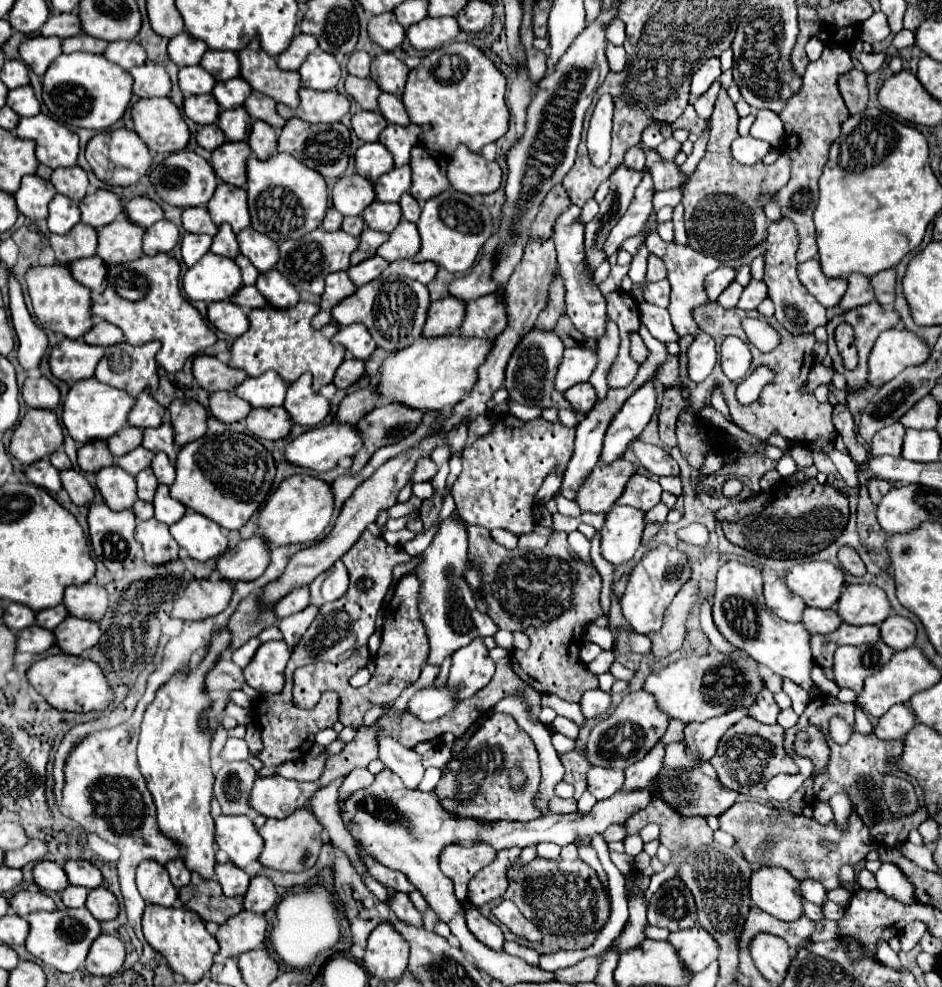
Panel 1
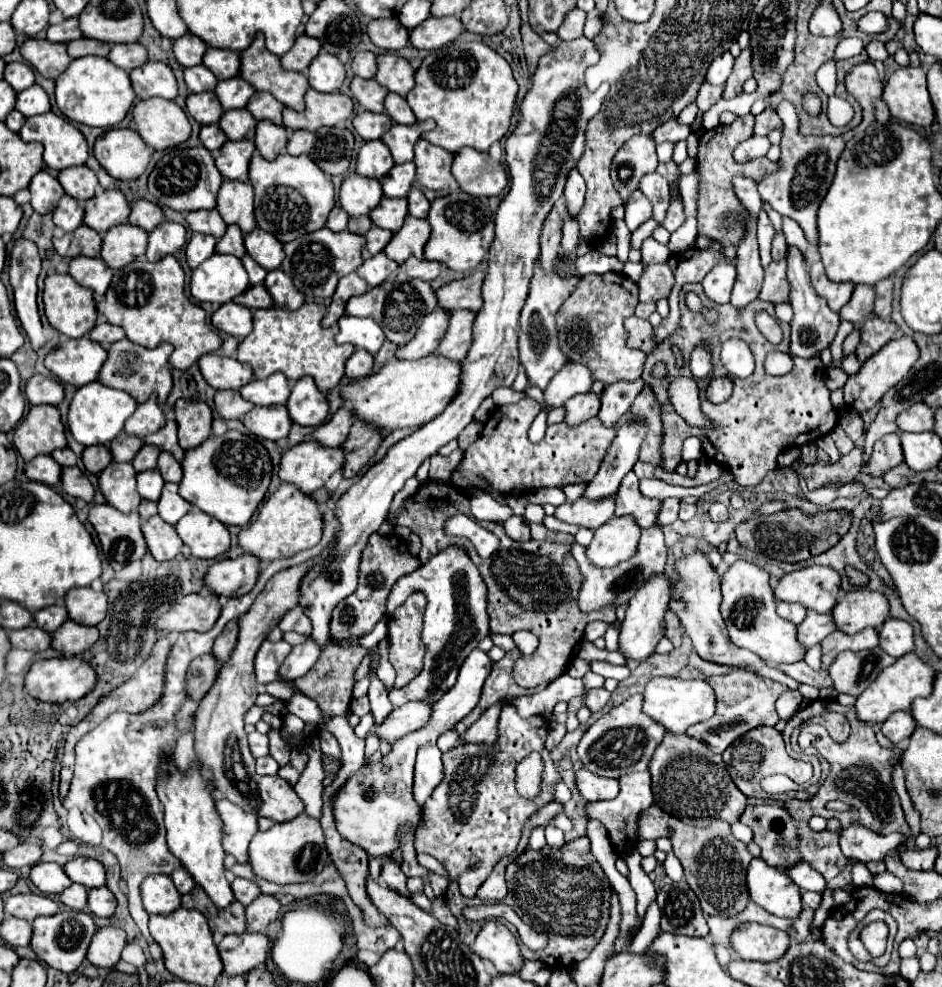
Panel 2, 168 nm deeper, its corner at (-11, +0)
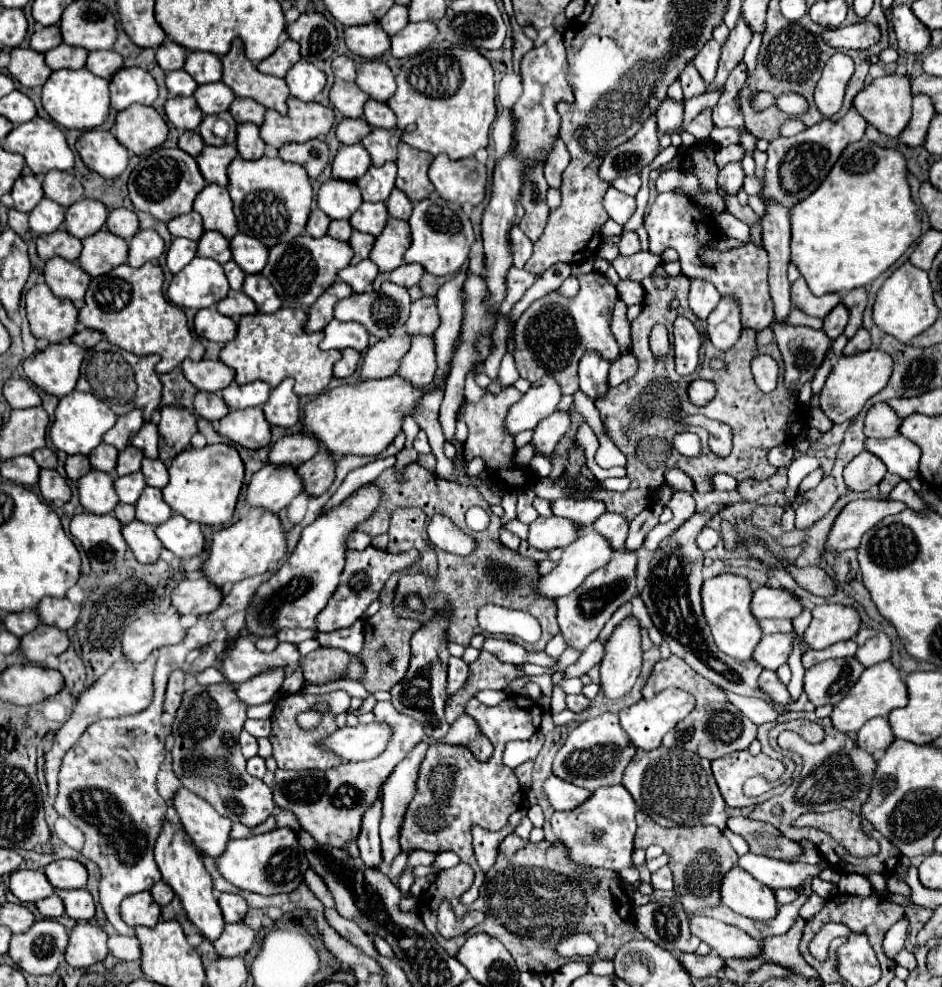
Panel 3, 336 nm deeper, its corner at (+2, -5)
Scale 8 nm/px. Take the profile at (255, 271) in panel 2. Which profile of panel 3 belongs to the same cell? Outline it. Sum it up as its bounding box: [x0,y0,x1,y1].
[224,260,246,290]

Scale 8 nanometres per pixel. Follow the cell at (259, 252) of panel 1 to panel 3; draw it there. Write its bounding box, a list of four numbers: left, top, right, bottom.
[230,232,268,274]

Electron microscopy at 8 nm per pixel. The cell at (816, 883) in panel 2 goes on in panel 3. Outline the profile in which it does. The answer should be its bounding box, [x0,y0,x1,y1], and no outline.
[738,852,828,890]

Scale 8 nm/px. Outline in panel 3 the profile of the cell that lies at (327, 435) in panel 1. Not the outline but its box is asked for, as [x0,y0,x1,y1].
[246,464,304,512]

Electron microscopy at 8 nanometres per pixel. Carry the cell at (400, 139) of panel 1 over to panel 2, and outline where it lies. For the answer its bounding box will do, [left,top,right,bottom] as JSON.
[381,121,433,163]

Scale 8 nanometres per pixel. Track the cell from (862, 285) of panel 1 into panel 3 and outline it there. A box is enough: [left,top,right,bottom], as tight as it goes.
[824,302,850,340]

